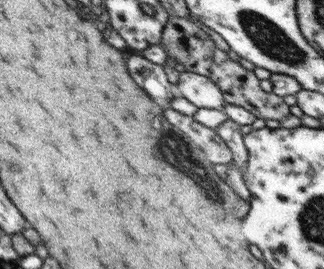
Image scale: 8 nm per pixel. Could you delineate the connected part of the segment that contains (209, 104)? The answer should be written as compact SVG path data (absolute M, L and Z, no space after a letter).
M181 72L175 85L177 96L185 97L198 108L223 109L226 101L219 86L209 77Z

